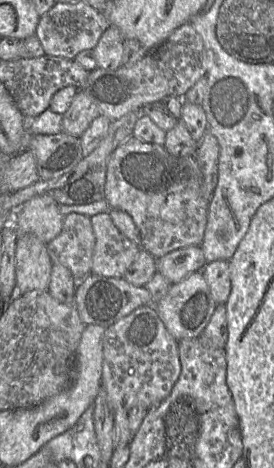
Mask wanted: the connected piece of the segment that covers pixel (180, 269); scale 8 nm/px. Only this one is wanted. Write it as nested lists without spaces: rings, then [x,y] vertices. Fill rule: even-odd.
[[[201,245],[179,248],[156,260],[157,272],[171,284],[180,282],[193,272],[202,271],[207,264]]]

